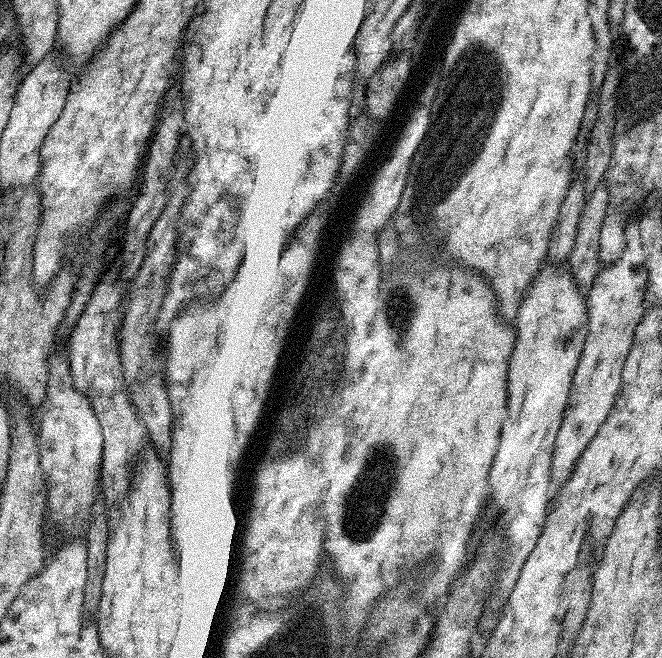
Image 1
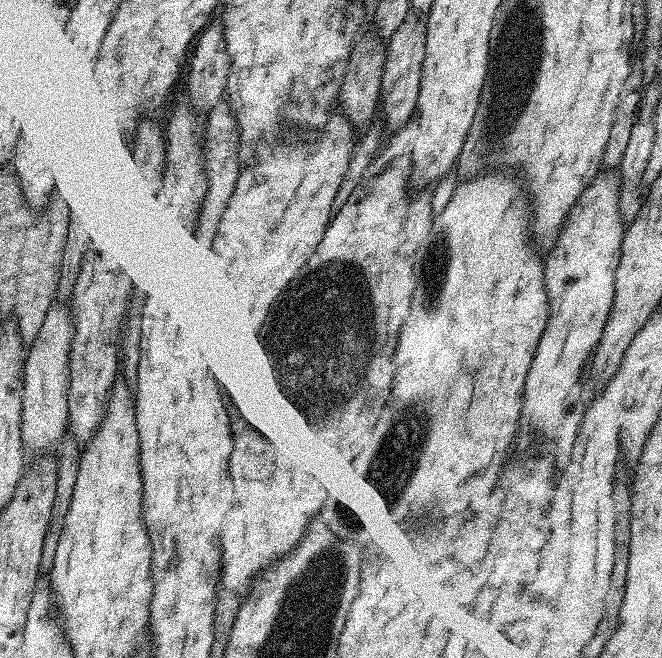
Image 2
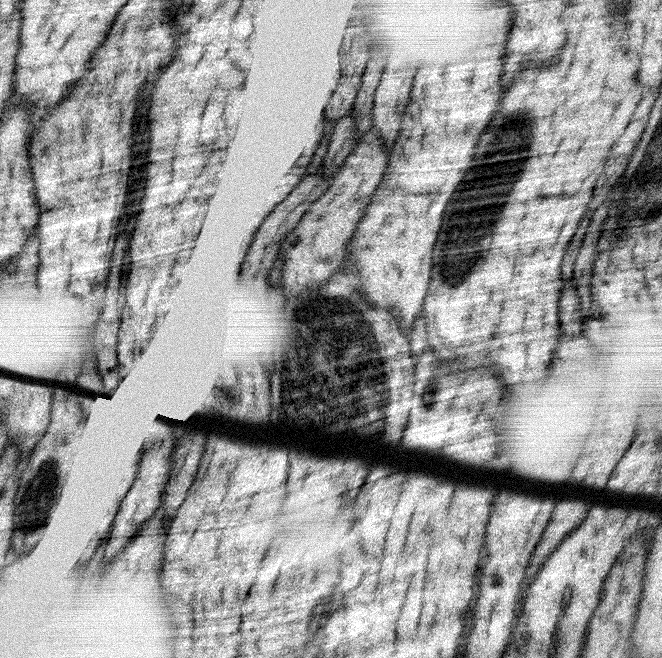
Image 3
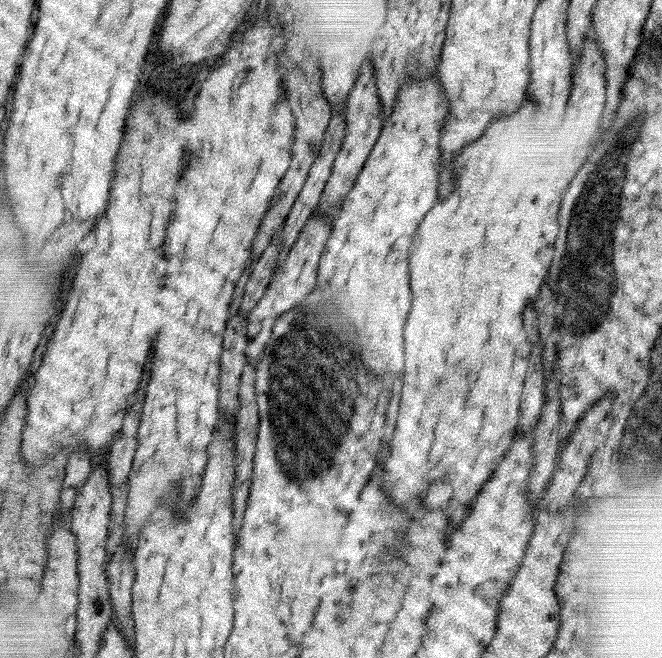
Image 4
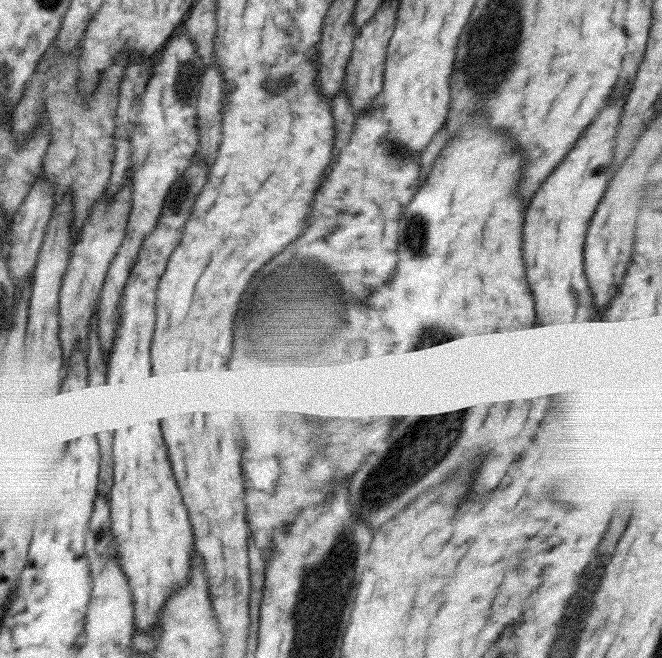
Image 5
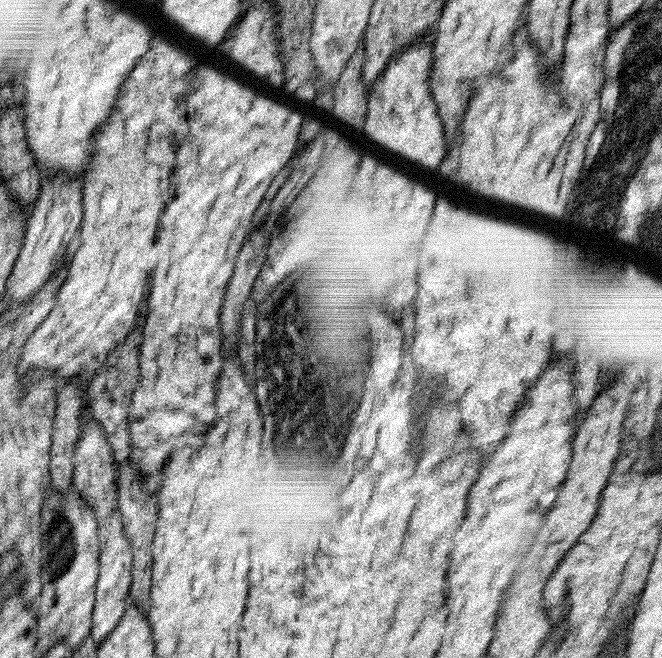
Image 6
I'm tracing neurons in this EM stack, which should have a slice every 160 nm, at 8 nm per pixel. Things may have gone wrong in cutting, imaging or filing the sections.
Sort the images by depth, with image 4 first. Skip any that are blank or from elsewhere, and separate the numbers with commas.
4, 6, 3, 1, 2, 5

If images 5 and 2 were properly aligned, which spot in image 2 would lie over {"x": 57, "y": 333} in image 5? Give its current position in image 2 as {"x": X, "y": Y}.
{"x": 26, "y": 364}

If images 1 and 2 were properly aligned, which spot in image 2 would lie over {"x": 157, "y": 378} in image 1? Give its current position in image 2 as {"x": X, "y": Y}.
{"x": 127, "y": 384}

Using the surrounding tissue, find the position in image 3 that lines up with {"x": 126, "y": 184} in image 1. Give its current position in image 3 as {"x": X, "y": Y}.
{"x": 112, "y": 183}

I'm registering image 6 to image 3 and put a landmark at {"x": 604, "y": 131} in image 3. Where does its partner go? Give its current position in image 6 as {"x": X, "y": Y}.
{"x": 561, "y": 112}

